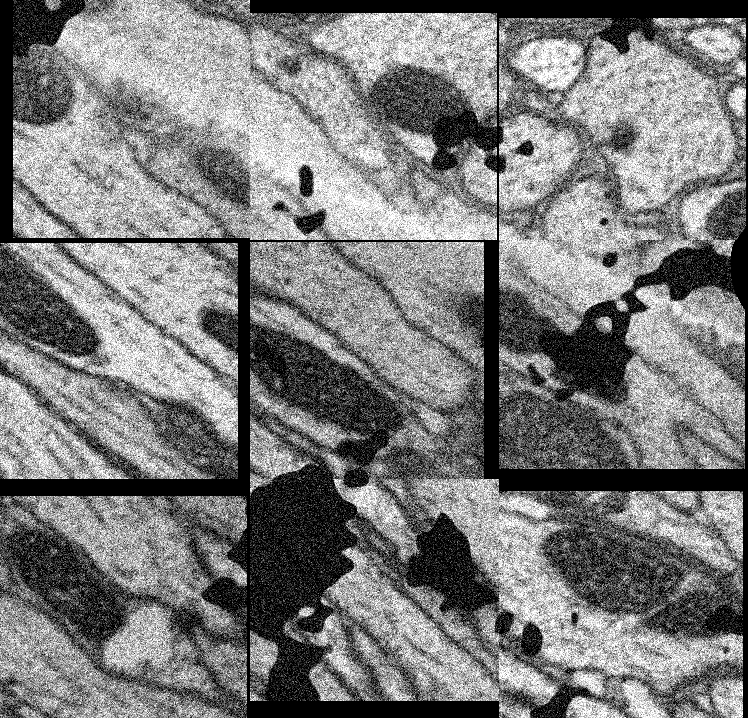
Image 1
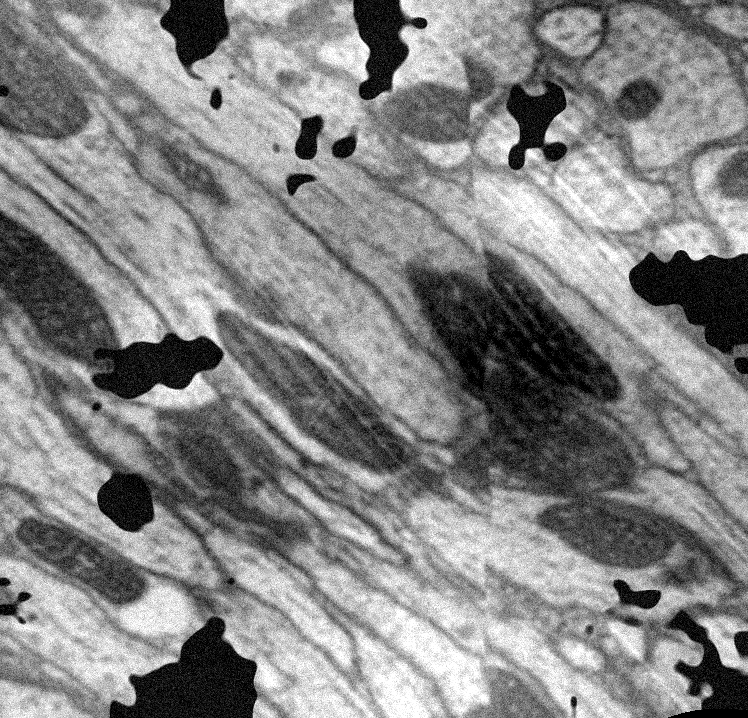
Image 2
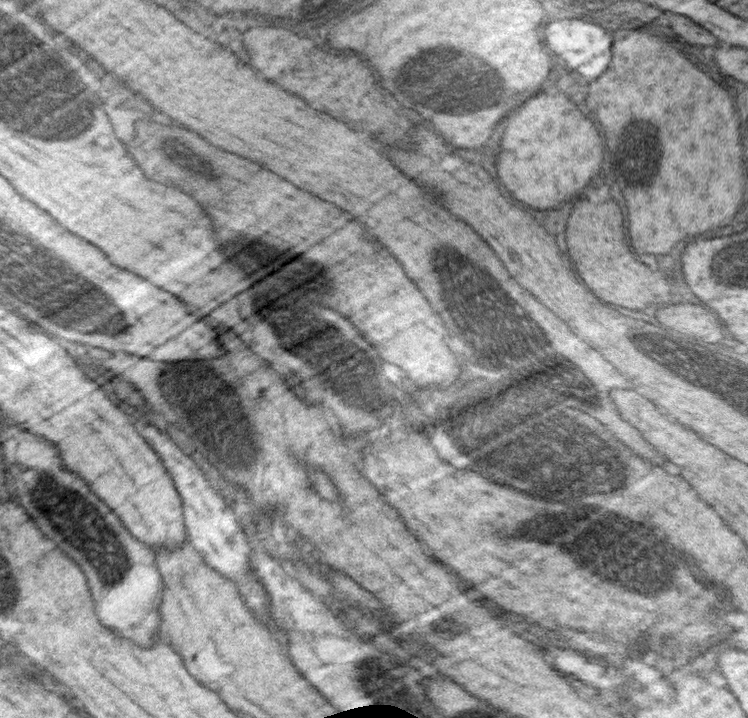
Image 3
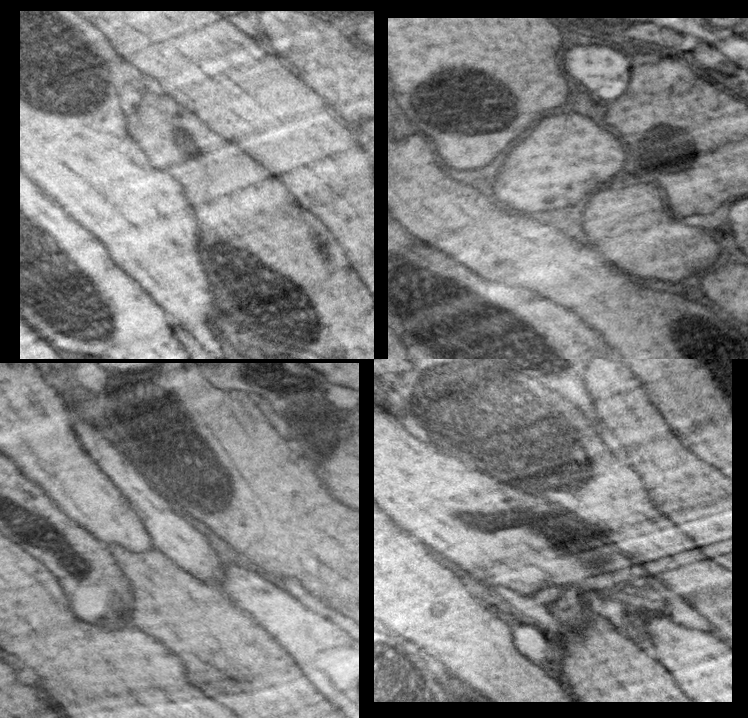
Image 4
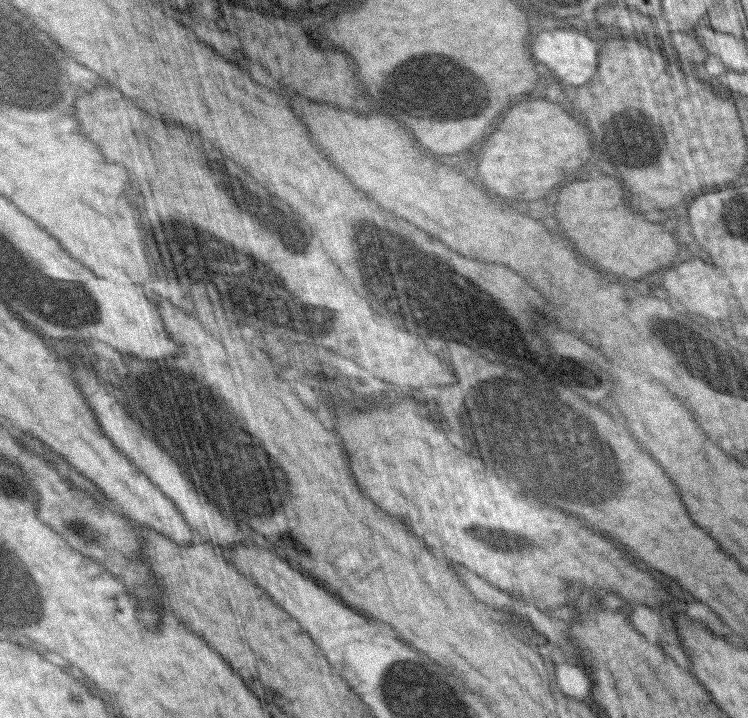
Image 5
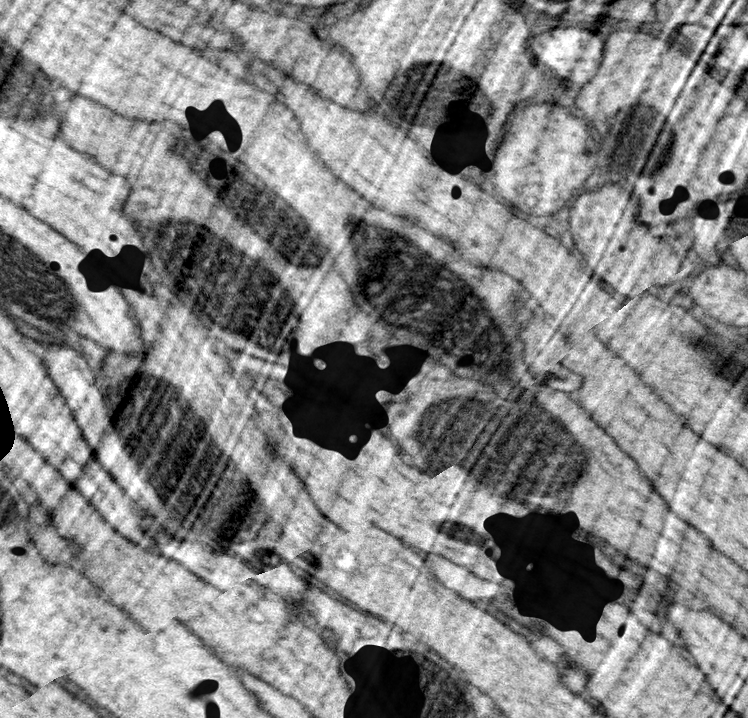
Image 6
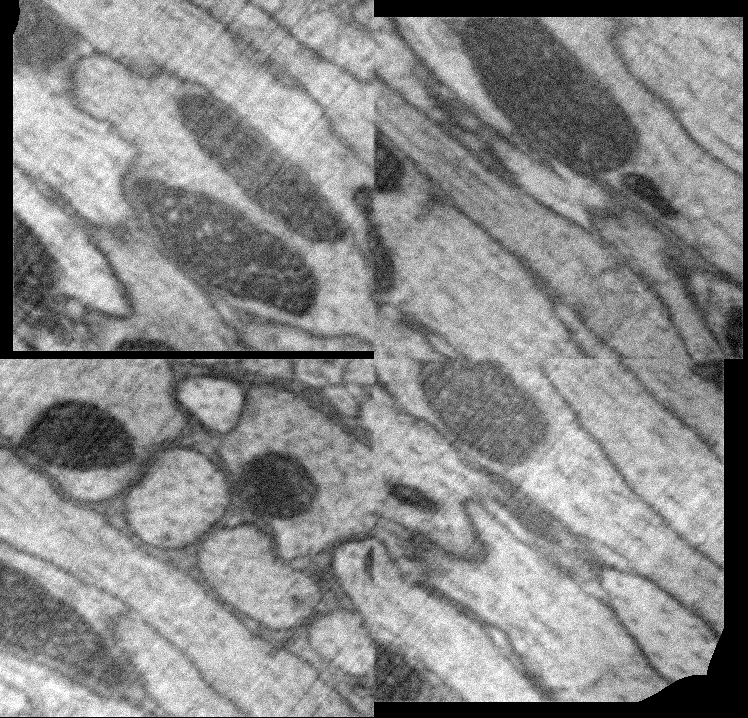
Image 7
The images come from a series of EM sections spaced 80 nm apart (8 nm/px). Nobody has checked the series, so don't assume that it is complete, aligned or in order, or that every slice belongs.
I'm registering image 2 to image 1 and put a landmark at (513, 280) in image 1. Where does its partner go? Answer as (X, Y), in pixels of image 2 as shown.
(491, 247)

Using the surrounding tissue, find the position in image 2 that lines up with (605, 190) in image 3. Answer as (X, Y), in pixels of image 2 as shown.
(606, 133)

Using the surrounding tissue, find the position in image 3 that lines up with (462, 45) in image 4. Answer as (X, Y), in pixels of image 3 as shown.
(446, 25)

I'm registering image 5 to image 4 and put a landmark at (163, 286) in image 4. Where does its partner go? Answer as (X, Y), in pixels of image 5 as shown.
(118, 272)

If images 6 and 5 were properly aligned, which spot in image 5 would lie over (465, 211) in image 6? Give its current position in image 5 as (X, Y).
(449, 197)

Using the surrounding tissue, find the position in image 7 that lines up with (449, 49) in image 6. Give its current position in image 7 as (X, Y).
(90, 388)

